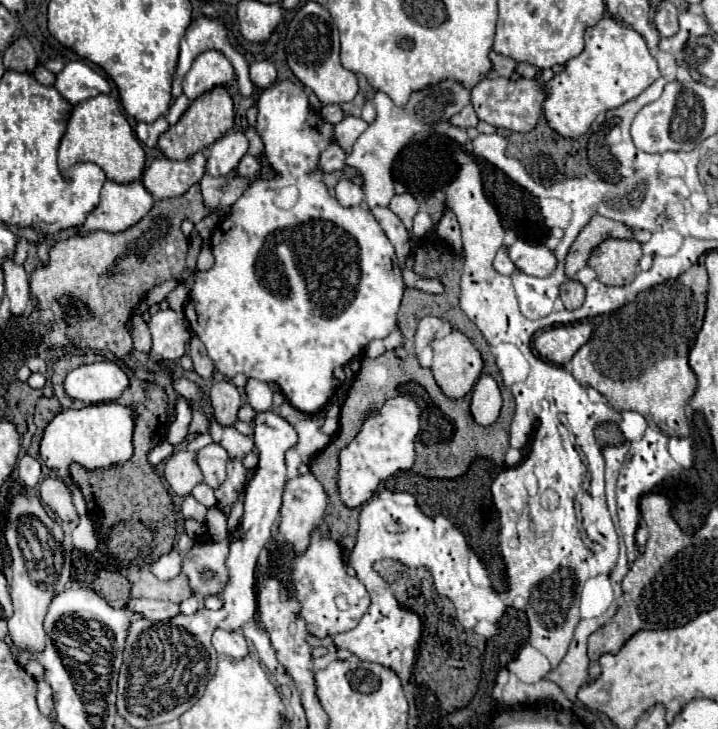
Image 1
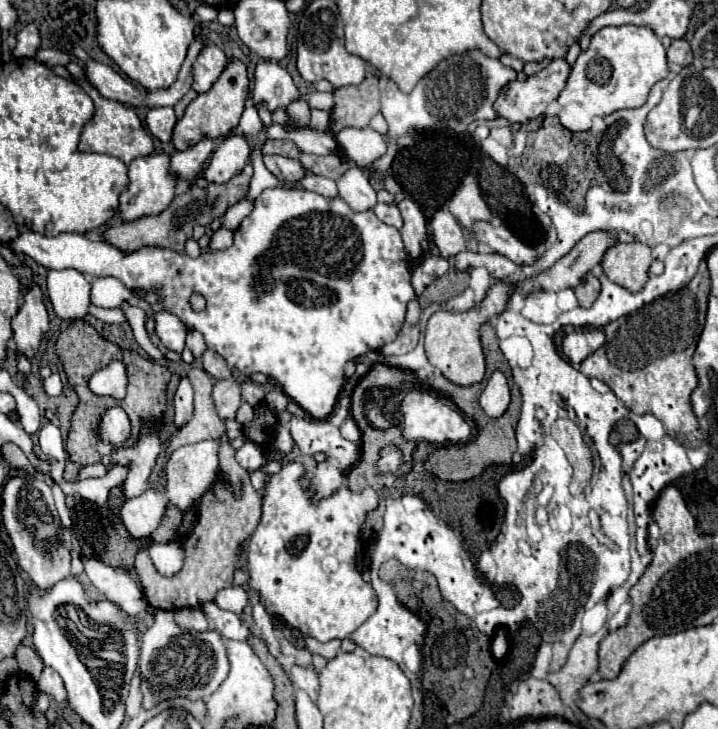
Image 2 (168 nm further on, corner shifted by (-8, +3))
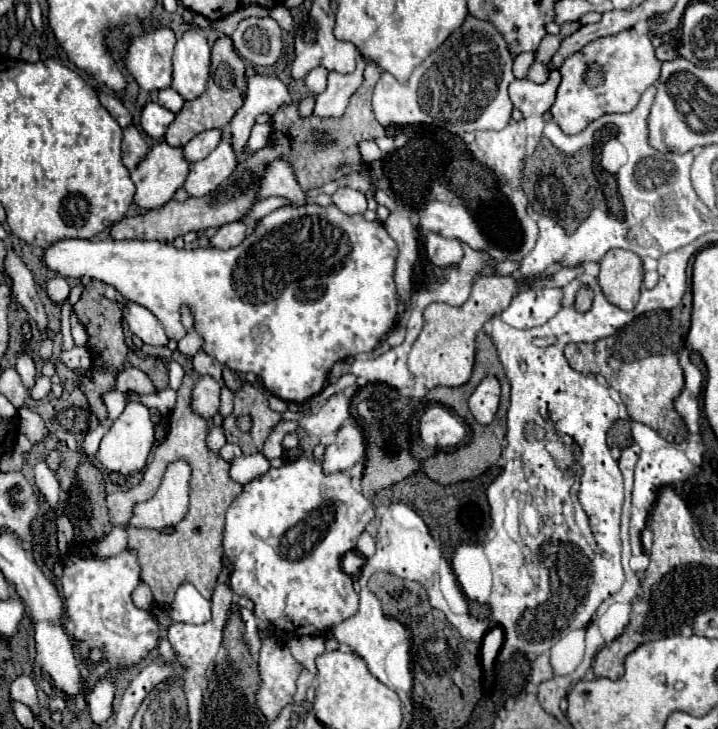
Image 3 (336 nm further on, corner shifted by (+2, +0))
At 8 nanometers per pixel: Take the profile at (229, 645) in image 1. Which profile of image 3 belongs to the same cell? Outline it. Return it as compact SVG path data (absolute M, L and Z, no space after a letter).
M182 584L170 604L170 618L184 624L204 624L210 620L212 602L206 600L192 584Z

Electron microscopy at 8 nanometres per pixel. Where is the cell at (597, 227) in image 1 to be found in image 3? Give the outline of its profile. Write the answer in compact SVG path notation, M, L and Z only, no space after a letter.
M478 276L470 298L462 306L430 304L424 310L424 328L408 354L408 368L418 378L424 376L426 390L436 386L462 386L472 376L476 334L482 330L484 322L500 314L512 300L514 292L520 288L514 276Z

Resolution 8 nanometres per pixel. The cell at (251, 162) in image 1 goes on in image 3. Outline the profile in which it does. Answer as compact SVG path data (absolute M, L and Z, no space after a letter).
M274 160L268 166L268 172L266 172L262 186L260 186L260 192L258 192L258 198L268 198L268 196L288 198L296 206L308 204L306 194L296 184L296 176L294 176L290 164L284 160Z

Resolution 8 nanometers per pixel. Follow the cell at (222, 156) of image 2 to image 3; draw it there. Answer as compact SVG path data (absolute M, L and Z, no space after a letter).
M222 140L210 152L210 156L192 164L192 170L182 188L188 192L188 196L194 196L194 198L206 196L232 174L236 164L238 162L236 162L234 148L230 146L230 142Z

